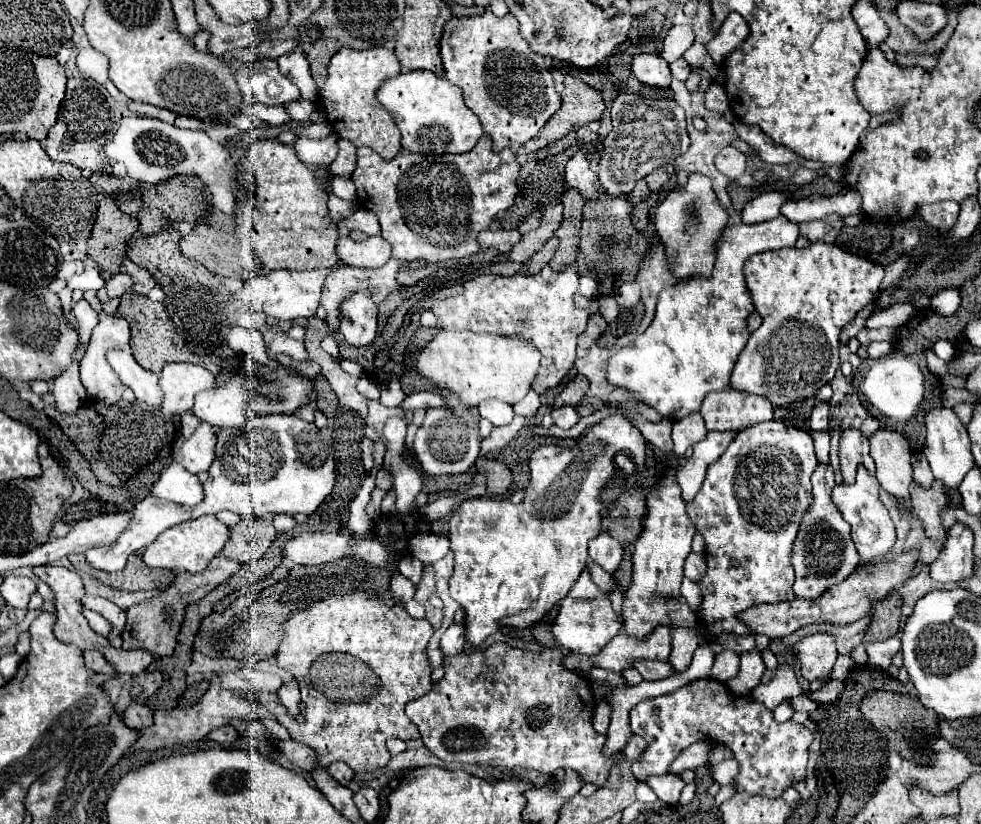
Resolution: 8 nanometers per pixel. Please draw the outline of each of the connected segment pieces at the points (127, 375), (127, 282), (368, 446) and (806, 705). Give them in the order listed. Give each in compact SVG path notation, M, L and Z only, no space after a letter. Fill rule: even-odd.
M113 348L107 352L107 362L113 368L113 372L119 376L119 380L129 386L135 396L155 408L161 406L161 390L157 386L159 374L153 374L145 368L141 368L129 348Z
M119 272L111 280L107 280L107 294L109 294L109 298L121 296L121 294L125 294L129 290L131 290L131 276L125 274L125 272Z
M367 436L363 438L361 450L363 450L363 464L369 470L373 466L373 442L371 442L371 438L367 438Z
M797 696L797 698L791 698L791 706L795 712L811 712L817 708L817 704L813 700L809 700L807 696Z

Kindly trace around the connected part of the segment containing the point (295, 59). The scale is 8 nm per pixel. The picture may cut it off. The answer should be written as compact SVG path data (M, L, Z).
M295 48L291 54L277 58L277 64L279 64L281 74L287 76L299 88L303 100L315 100L317 84L309 72L309 62L301 48Z

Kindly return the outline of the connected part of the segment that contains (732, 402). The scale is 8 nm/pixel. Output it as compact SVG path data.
M735 388L709 392L701 406L707 430L743 430L755 422L773 418L773 404L759 394L747 394Z

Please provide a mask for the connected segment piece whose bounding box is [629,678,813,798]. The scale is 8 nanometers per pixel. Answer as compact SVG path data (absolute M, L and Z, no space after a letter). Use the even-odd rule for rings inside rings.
M697 680L677 692L649 698L633 706L629 712L631 730L647 740L647 748L631 764L637 782L647 782L649 776L661 776L669 772L669 766L693 742L719 736L723 732L723 744L735 752L741 764L741 772L735 776L739 790L749 794L765 794L769 798L781 796L785 788L795 780L805 780L807 750L813 734L793 720L777 724L771 710L755 702L751 696L735 696L717 680ZM707 724L707 734L703 732Z

